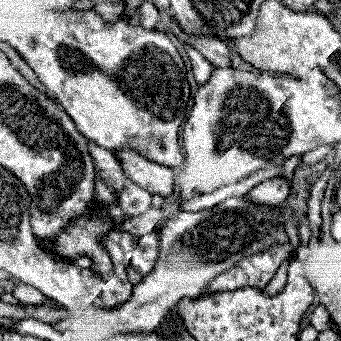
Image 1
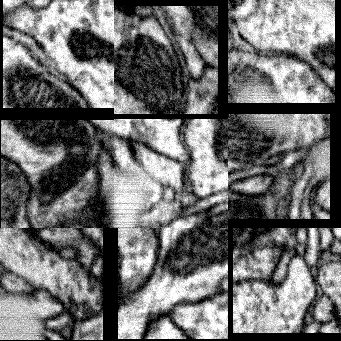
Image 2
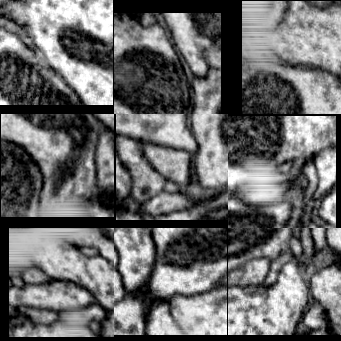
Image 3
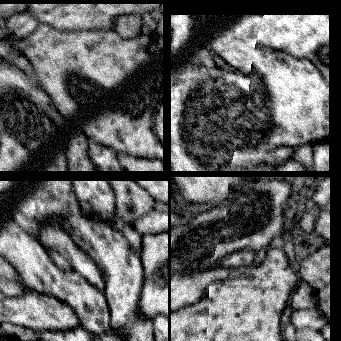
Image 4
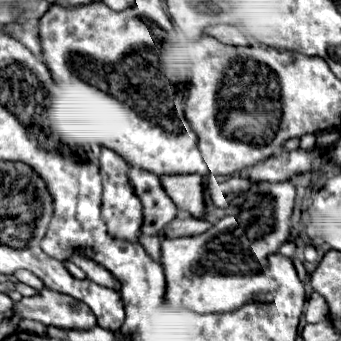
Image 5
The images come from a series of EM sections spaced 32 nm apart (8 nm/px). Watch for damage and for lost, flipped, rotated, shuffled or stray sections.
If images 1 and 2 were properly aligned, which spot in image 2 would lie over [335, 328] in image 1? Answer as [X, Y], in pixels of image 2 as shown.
[337, 321]

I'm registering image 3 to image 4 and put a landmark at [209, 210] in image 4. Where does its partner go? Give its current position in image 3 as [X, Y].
[225, 192]

